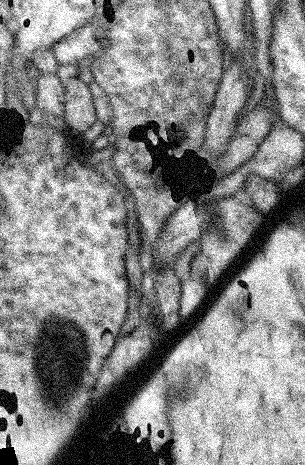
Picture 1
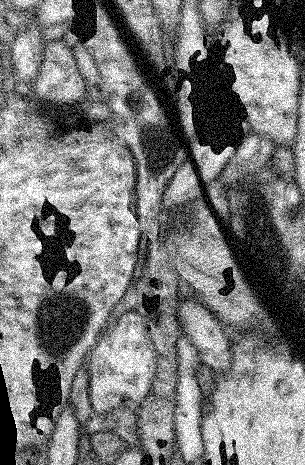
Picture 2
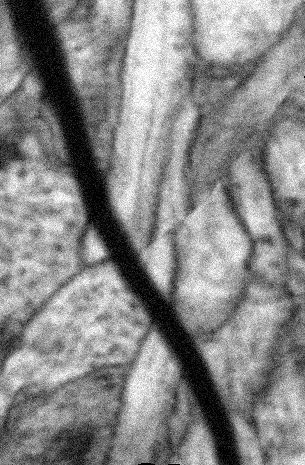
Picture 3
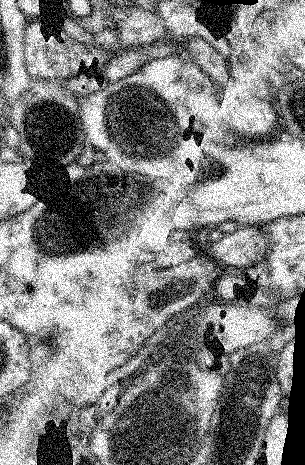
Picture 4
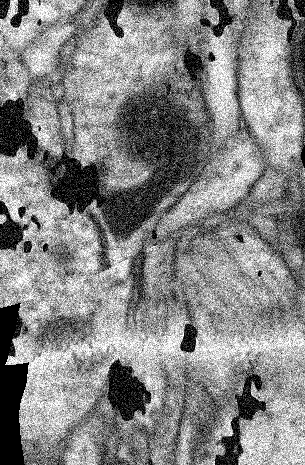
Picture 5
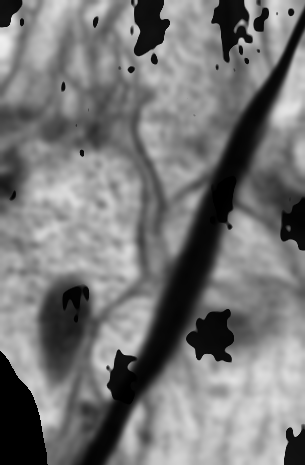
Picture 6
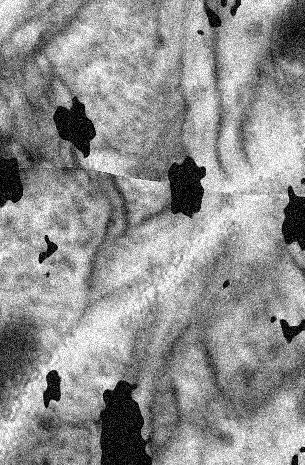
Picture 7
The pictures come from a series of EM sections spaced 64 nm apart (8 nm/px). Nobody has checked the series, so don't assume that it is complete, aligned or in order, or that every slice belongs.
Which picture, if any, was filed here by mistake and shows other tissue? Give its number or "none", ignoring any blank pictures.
4

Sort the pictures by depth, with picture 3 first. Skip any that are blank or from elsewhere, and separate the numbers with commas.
3, 7, 6, 1, 2, 5

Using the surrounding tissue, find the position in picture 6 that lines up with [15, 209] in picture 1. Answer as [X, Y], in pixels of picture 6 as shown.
[36, 178]

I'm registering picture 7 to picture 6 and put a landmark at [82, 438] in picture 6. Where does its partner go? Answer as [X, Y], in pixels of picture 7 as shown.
[36, 452]

